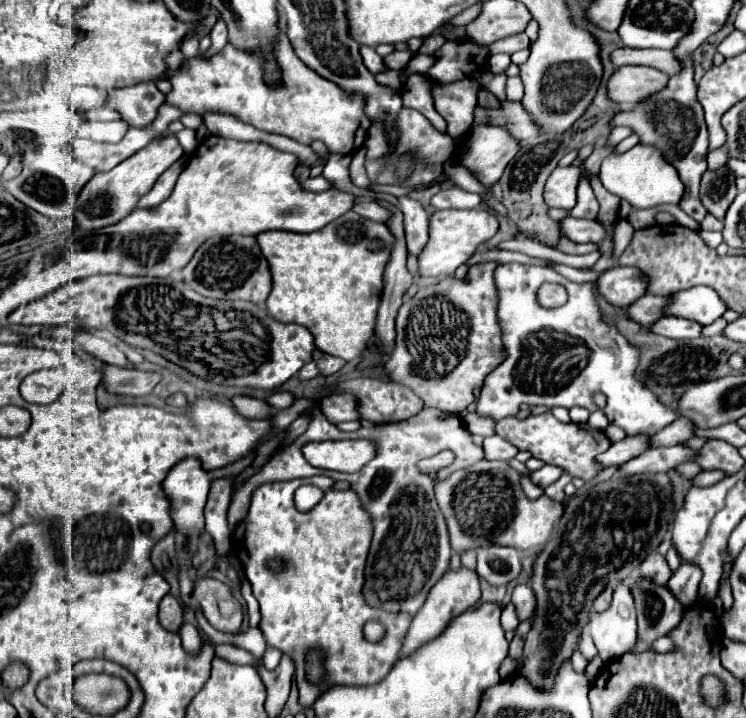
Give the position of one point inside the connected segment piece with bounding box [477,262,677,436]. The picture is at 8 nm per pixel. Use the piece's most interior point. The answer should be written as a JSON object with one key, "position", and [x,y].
{"position":[559,357]}

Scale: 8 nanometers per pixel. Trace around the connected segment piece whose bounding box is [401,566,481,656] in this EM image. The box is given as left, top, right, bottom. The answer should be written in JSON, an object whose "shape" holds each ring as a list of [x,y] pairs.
{"shape":[[[461,566],[459,570],[447,570],[441,580],[431,588],[423,608],[413,616],[413,622],[409,626],[409,632],[403,640],[403,650],[401,654],[407,656],[411,652],[415,652],[415,648],[419,648],[421,644],[429,642],[431,638],[439,636],[443,632],[443,628],[451,622],[451,618],[459,616],[461,612],[473,608],[481,598],[481,590],[479,590],[479,578],[477,578],[477,572],[475,570],[469,570],[465,566]]]}

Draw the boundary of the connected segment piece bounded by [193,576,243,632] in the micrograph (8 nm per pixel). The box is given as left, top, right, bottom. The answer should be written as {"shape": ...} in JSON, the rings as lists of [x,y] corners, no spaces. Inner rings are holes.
{"shape":[[[209,576],[193,580],[193,598],[203,610],[203,616],[209,620],[209,624],[221,632],[237,632],[243,622],[241,608],[235,608],[233,614],[223,616],[219,610],[219,604],[223,600],[231,600],[231,590],[219,580],[213,580]]]}

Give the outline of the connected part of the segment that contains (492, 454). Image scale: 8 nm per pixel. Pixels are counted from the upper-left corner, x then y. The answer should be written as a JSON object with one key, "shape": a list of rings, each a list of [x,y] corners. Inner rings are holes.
{"shape":[[[499,436],[487,438],[483,444],[483,450],[485,450],[485,458],[489,456],[489,460],[509,460],[519,452],[513,444],[509,444],[507,440],[503,440]]]}

